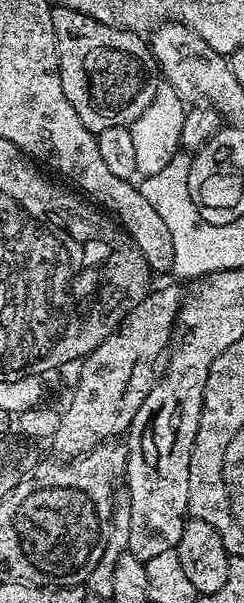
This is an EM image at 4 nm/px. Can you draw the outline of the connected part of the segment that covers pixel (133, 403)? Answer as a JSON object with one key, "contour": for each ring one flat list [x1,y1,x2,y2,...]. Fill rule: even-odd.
{"contour":[[177,282,167,287,155,286,147,291,146,296,140,300,127,314,126,318,115,327,105,341,93,351,92,354,81,360,78,371,78,380,74,383,74,392,70,395,70,404,66,411,60,414,60,429,56,429,52,446,59,460,69,461,86,455,93,447,98,447,107,441,117,440,129,432,132,421,136,417,136,409,144,405,144,397,154,388,158,355,165,356,172,343,174,325,178,321,178,310,182,304,183,288]]}

